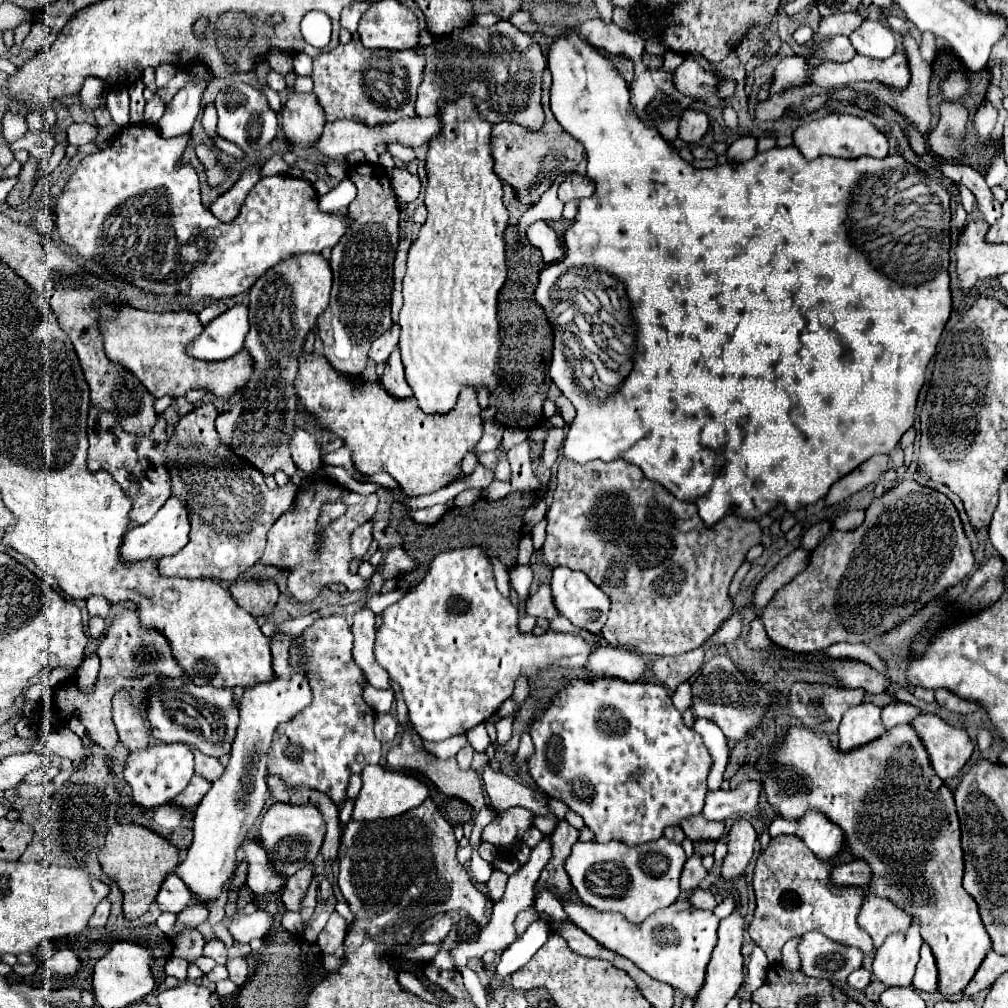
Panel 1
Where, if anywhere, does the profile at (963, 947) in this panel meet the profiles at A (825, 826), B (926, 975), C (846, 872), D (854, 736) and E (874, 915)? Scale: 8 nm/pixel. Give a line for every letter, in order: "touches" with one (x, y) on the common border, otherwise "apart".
A: touches (819, 811)
B: touches (935, 963)
C: touches (870, 870)
D: touches (860, 745)
E: touches (891, 901)

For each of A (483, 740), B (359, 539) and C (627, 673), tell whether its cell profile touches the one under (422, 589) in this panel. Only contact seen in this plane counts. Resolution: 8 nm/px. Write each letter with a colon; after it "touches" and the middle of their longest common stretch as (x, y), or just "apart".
A: touches (473, 727)
B: apart
C: touches (591, 654)

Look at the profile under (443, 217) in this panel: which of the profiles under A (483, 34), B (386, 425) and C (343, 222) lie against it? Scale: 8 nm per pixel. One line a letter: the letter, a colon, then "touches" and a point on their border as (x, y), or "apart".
A: touches (474, 104)
B: touches (449, 410)
C: apart

